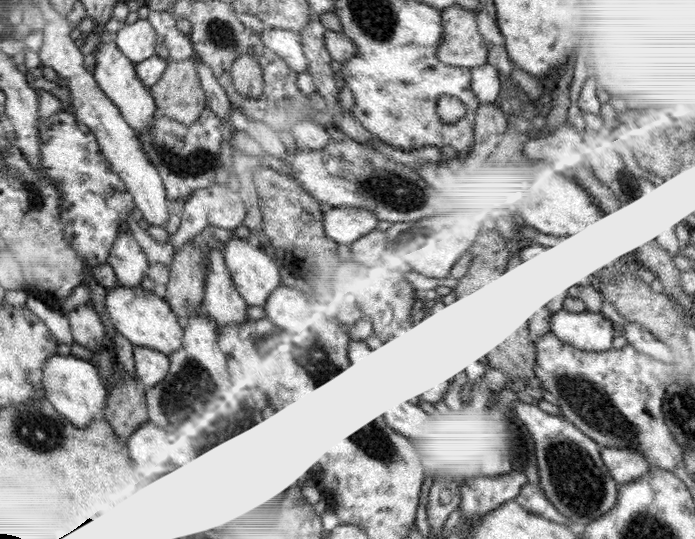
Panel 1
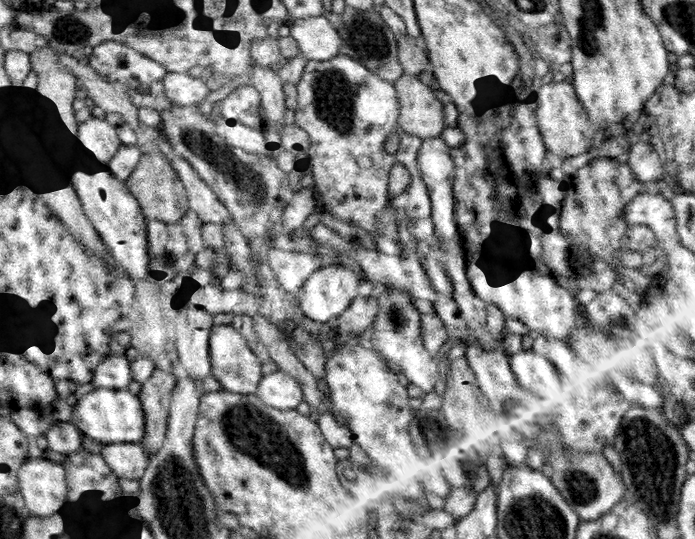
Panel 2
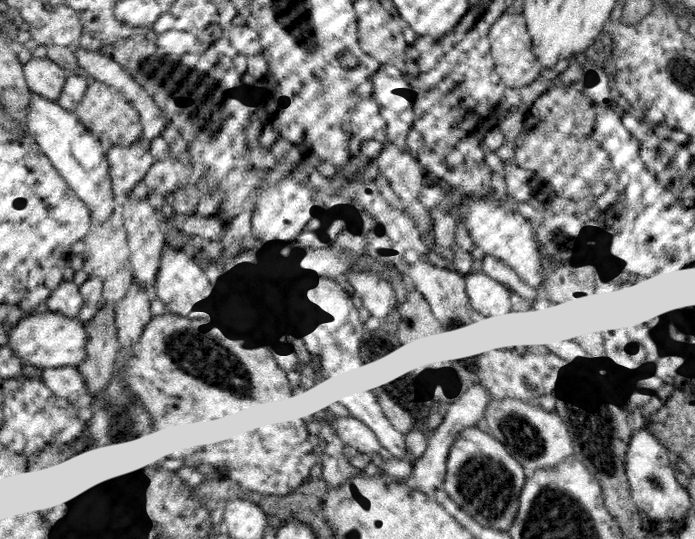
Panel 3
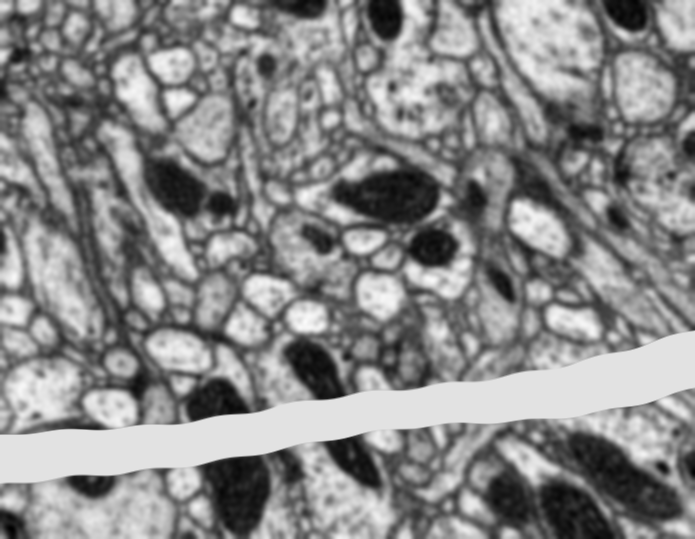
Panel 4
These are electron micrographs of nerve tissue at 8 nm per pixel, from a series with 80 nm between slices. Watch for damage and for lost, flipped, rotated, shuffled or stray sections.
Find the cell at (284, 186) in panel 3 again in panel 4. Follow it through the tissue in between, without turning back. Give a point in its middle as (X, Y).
(362, 241)

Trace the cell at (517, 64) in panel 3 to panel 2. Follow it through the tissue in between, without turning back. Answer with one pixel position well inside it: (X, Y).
(564, 123)

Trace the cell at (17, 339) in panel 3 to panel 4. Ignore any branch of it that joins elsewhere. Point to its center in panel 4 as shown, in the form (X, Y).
(178, 350)

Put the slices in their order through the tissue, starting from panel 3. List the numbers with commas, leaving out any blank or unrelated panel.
3, 2, 1, 4

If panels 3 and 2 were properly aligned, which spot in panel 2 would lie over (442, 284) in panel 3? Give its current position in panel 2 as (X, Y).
(491, 361)

